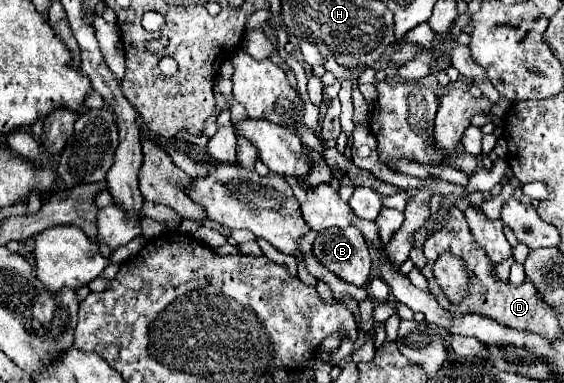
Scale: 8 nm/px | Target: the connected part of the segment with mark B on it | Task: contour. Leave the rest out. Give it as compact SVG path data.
M348 226L346 230L328 228L318 232L312 250L318 262L344 282L366 286L372 258L368 244L356 226Z

